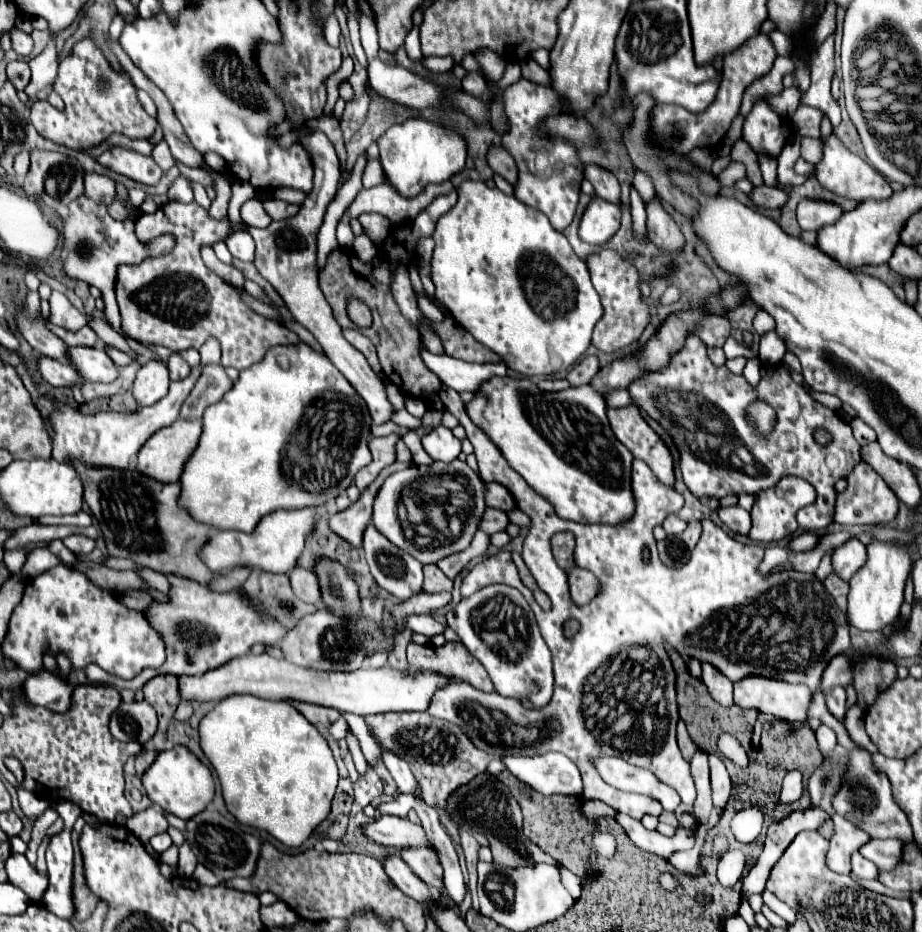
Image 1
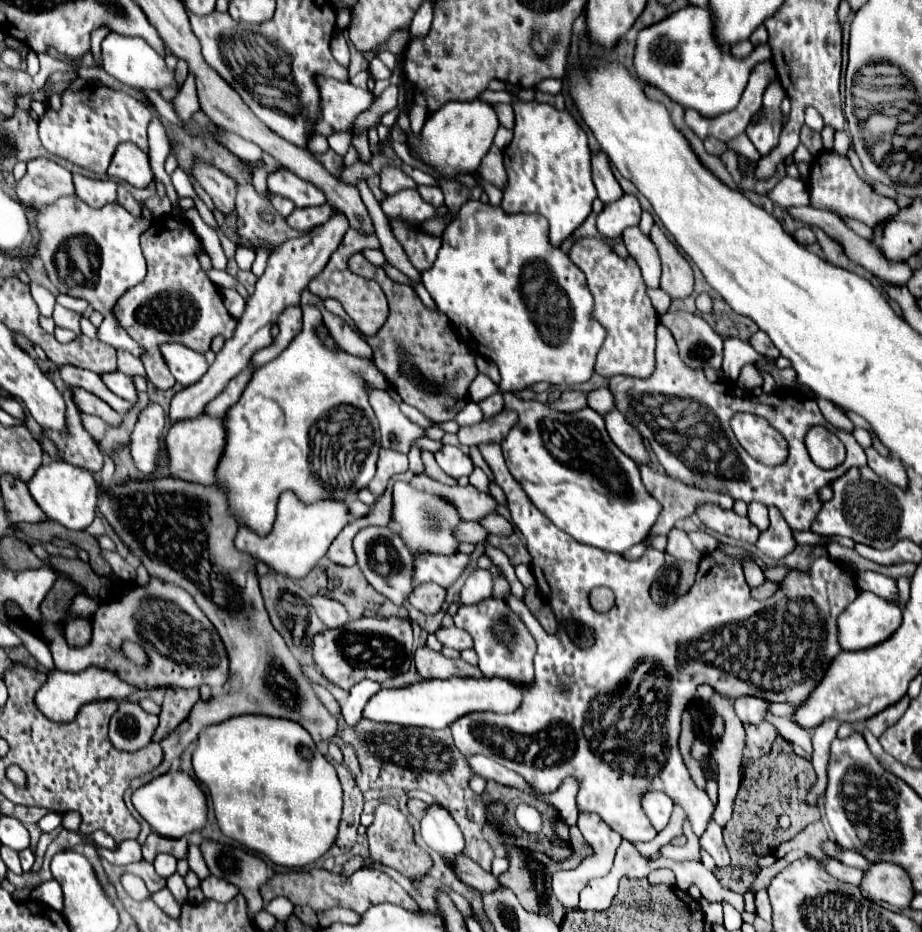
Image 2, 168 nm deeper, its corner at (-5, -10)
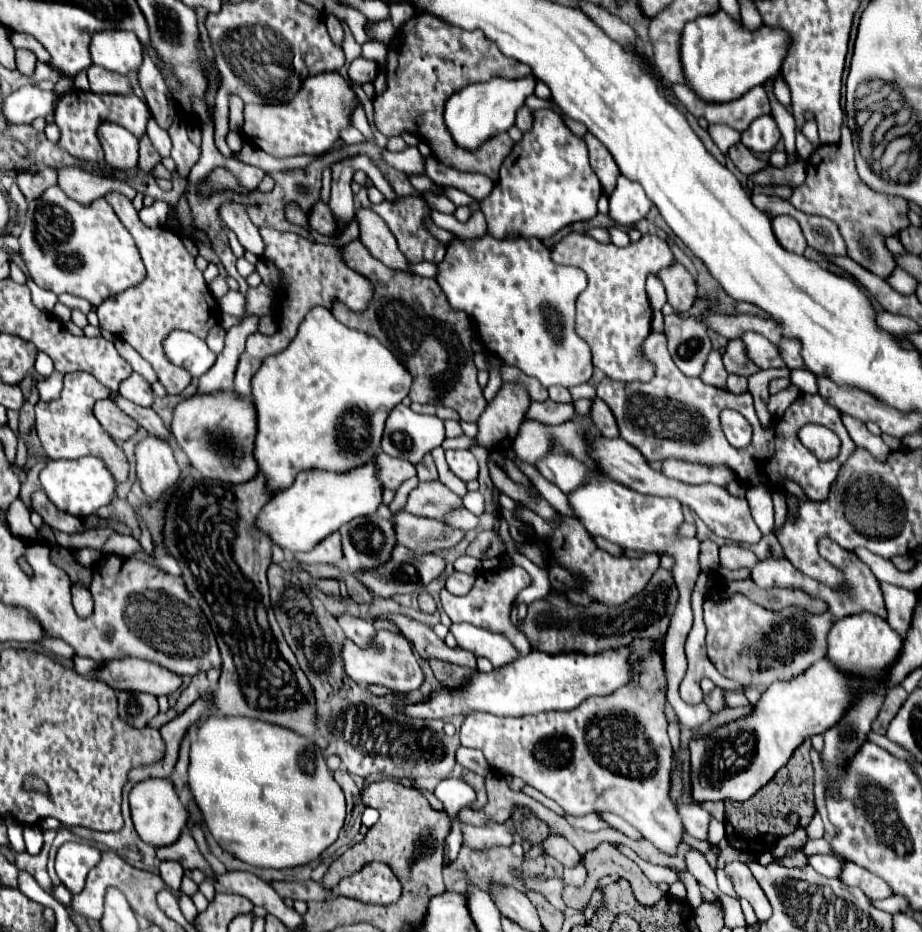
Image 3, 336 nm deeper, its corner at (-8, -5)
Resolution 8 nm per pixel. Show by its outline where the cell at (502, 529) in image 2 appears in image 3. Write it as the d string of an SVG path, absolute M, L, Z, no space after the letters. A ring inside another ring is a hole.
M458 509L458 511L454 511L452 515L446 515L442 521L446 521L446 523L452 525L452 527L464 529L464 531L476 529L476 525L478 525L478 517L476 517L474 513L470 513L468 509Z

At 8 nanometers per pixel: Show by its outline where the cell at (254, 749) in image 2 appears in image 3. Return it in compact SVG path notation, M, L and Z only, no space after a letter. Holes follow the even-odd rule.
M212 715L200 725L190 747L188 783L212 837L224 851L256 867L286 869L314 861L336 841L344 825L346 799L320 751L314 773L306 773L300 767L298 757L308 745L302 735L286 731L286 727L274 727L272 723L258 723L258 719Z

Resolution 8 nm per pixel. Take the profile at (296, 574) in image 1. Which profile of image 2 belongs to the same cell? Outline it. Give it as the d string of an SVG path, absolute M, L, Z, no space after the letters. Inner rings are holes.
M313 596L311 606L315 608L317 616L327 624L327 628L341 628L349 622L349 614L343 604L325 596Z

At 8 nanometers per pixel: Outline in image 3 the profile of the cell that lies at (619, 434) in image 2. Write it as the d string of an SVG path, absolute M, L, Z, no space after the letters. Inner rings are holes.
M598 397L594 399L590 417L598 425L598 429L602 431L604 437L608 437L608 439L618 437L618 425L614 423L614 413L610 411L610 407L606 407L606 403L602 403L602 399L598 399Z

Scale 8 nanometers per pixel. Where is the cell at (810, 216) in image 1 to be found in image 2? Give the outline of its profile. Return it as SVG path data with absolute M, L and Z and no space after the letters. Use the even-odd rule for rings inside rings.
M799 228L799 230L795 230L793 232L793 238L801 244L801 246L811 246L811 244L815 244L815 234L811 232L811 228Z

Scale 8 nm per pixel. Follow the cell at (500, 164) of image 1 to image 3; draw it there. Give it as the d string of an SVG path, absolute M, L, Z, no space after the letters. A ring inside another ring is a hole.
M420 13L408 23L404 23L400 35L396 31L394 39L388 45L388 89L380 97L374 97L376 127L386 137L398 135L400 131L416 133L422 141L432 147L434 155L444 165L456 167L460 171L482 173L492 181L498 181L498 169L504 157L510 153L514 141L508 137L508 133L502 133L494 139L488 139L478 151L460 149L444 127L444 103L452 93L470 83L484 83L492 77L516 79L526 77L530 73L530 67L526 67L524 63L504 57L502 51L498 51L498 45L492 39L486 39L484 31L462 31L460 27L454 27L436 15Z

